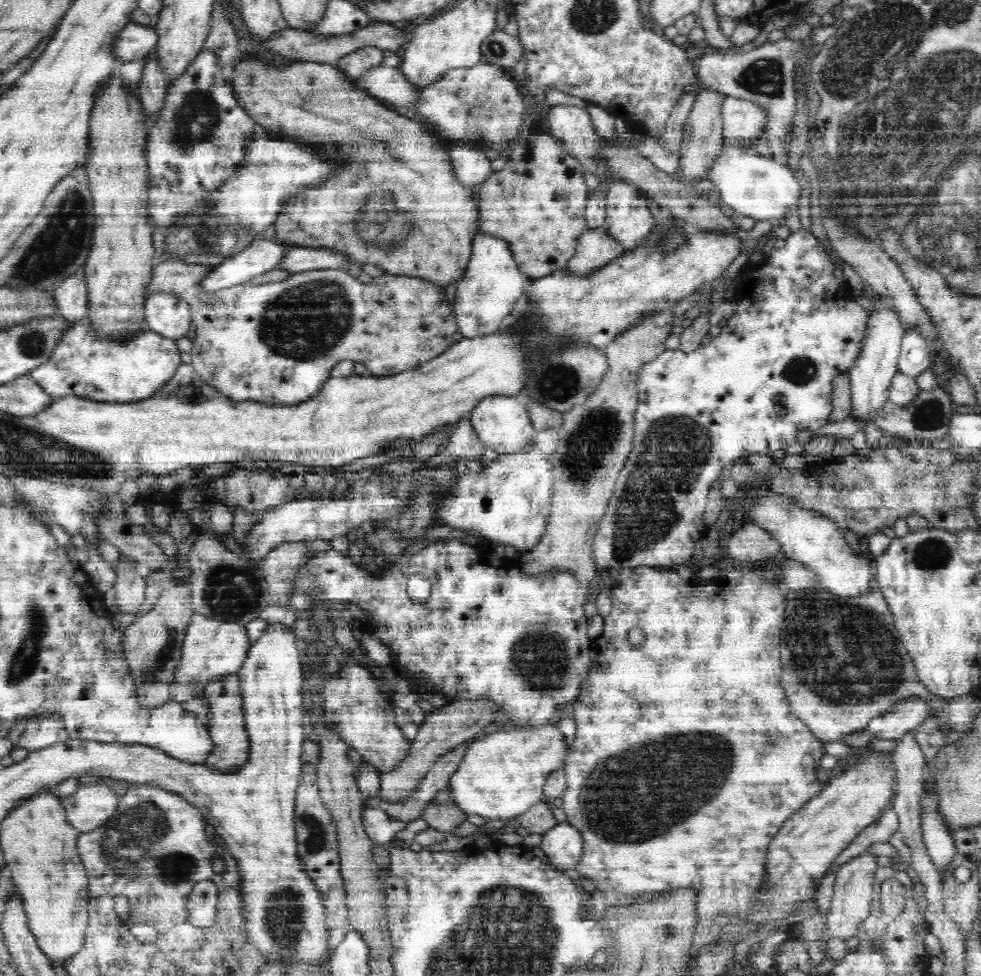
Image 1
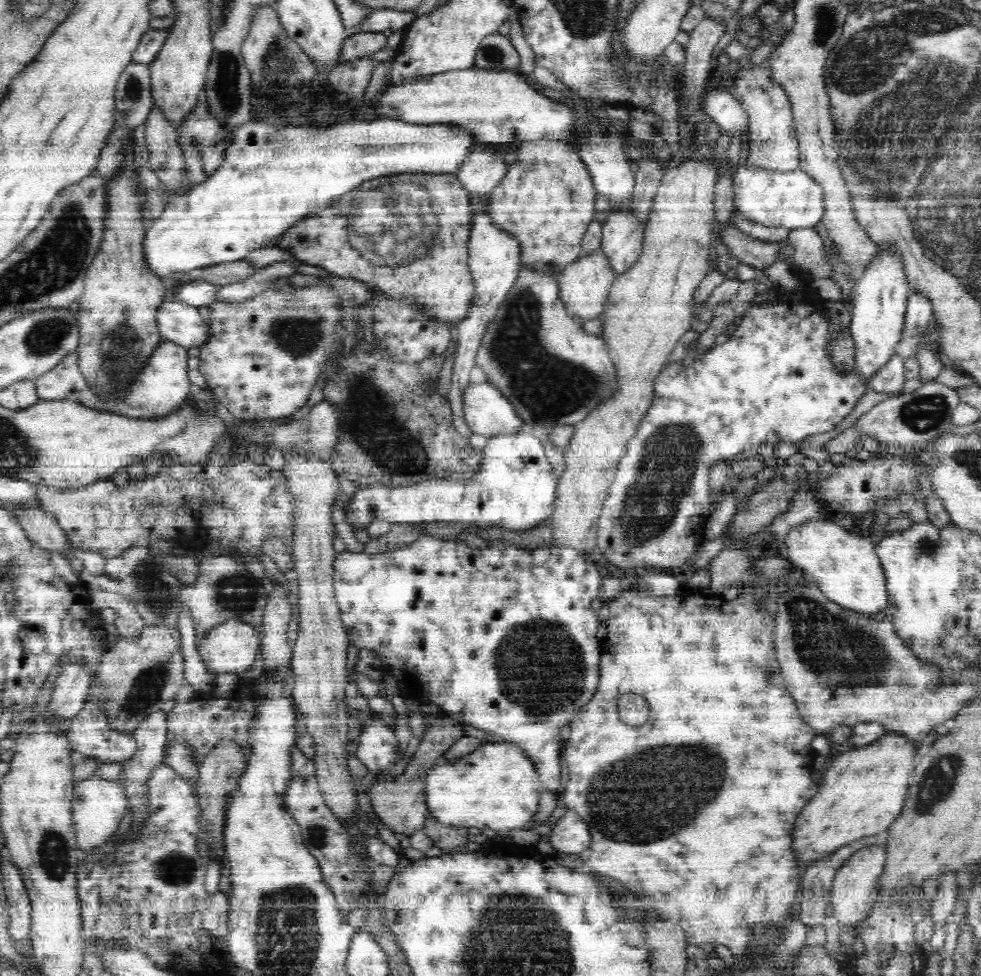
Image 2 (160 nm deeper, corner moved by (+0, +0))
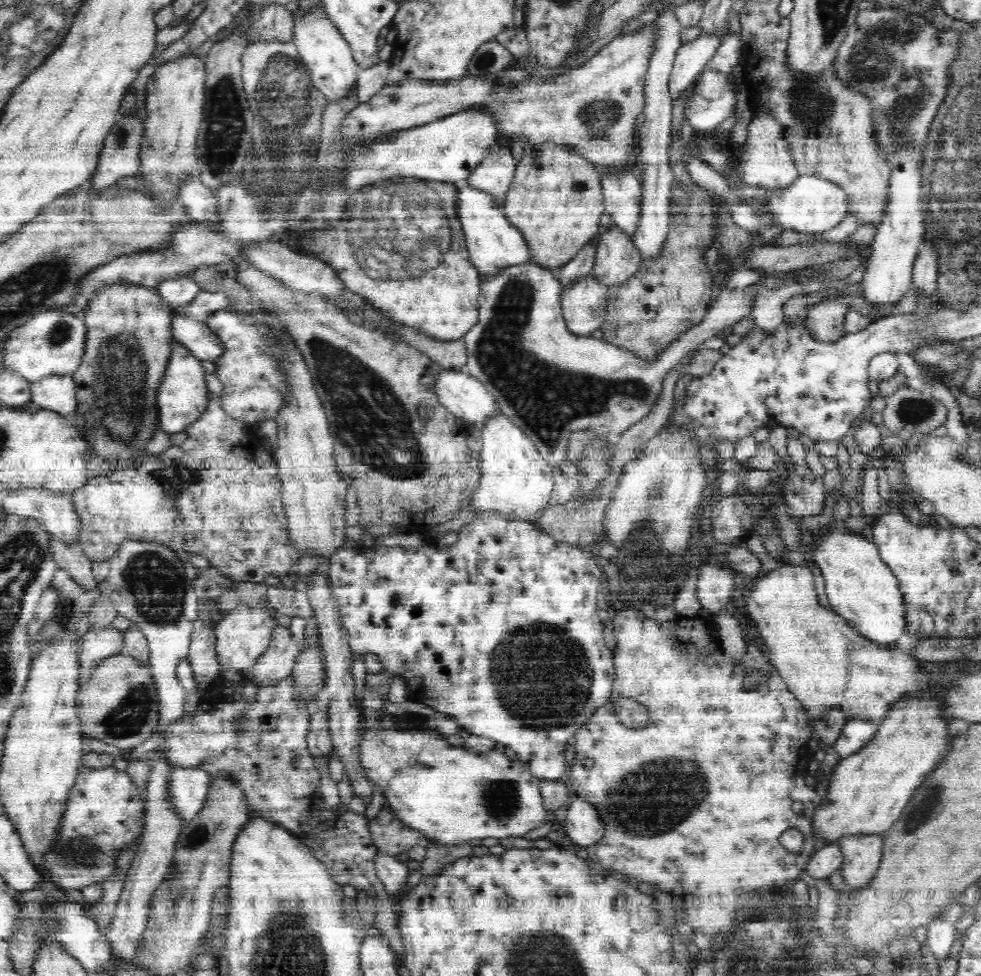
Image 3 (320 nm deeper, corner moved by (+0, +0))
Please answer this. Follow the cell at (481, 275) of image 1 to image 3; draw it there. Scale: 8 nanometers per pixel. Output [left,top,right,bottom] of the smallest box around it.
[457,183,531,280]

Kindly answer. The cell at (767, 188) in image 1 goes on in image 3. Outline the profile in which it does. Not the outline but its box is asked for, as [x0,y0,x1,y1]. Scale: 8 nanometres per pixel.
[768,174,849,233]

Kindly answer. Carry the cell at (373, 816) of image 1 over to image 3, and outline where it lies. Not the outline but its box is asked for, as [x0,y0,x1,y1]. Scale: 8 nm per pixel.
[374,853,409,899]

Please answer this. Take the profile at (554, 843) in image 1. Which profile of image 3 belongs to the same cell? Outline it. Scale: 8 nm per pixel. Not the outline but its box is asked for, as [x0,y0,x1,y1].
[561,798,603,848]

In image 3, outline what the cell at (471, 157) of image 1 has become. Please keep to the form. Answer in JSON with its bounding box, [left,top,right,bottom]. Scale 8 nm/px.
[465,145,517,200]

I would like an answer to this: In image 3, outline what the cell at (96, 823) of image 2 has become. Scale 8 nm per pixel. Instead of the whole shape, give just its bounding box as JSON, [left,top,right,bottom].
[36,766,144,890]

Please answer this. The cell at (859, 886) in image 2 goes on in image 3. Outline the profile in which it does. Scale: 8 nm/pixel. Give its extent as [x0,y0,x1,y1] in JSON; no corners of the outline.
[836,835,883,889]

